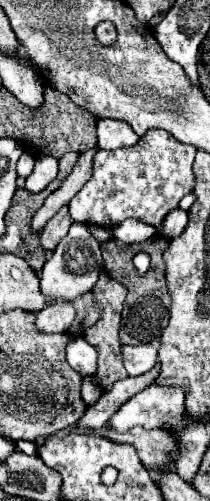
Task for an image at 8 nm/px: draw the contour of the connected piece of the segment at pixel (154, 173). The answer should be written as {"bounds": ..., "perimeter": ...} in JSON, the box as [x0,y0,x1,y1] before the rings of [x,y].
{"bounds":[68,128,194,230],"perimeter":[[[160,128],[148,130],[146,136],[142,136],[134,146],[96,150],[92,178],[68,205],[72,219],[86,226],[102,226],[112,230],[122,220],[136,218],[160,228],[166,214],[192,192],[194,154],[194,146],[180,144],[172,134]]]}

